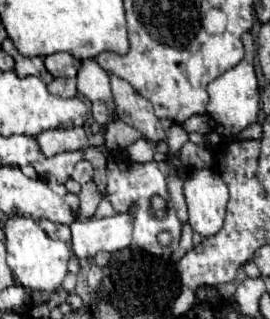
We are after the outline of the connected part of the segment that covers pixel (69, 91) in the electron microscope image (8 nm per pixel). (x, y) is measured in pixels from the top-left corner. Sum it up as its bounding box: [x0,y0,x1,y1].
[48,79,76,97]

